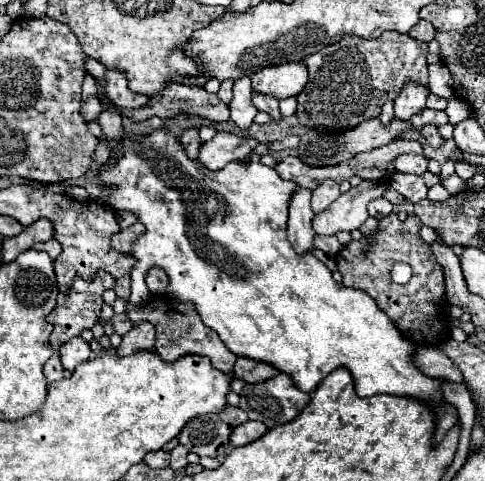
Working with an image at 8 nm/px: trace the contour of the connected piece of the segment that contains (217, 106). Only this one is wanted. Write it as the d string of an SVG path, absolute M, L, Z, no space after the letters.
M169 84L163 92L157 92L147 106L139 108L139 110L121 110L115 106L115 110L123 116L123 118L131 118L133 122L143 122L151 116L159 116L159 118L173 118L179 114L189 114L189 116L199 116L199 118L207 118L211 122L227 122L229 120L229 106L223 104L217 94L209 94L205 92L201 86L187 86L187 84Z

